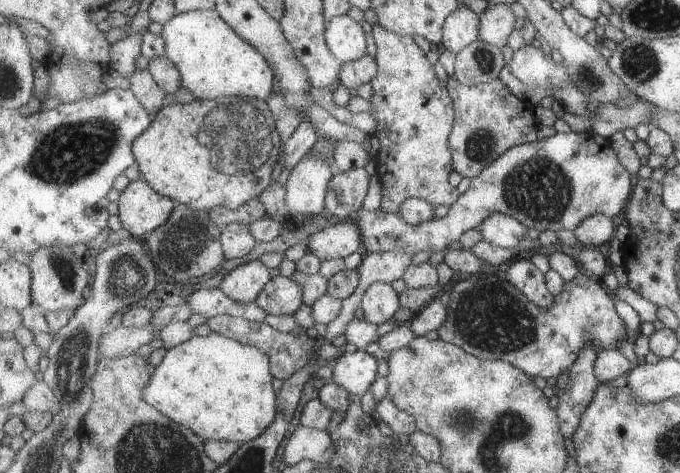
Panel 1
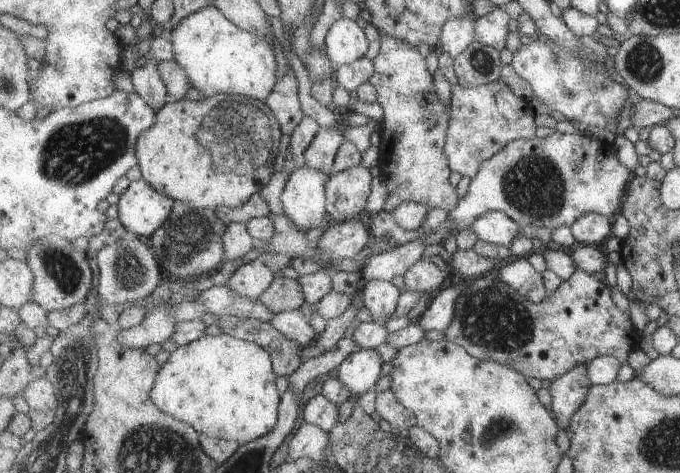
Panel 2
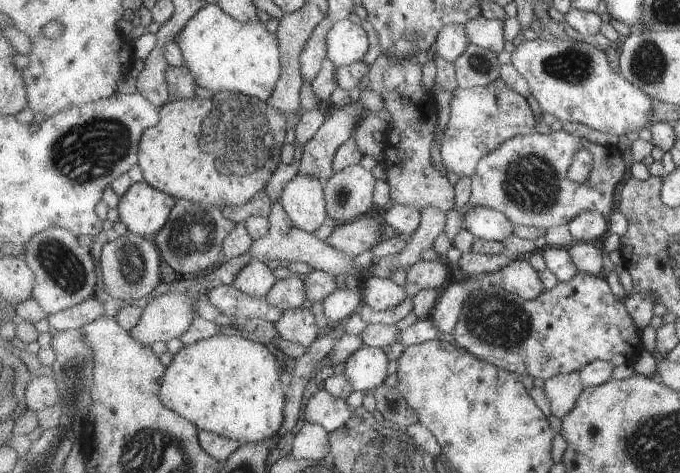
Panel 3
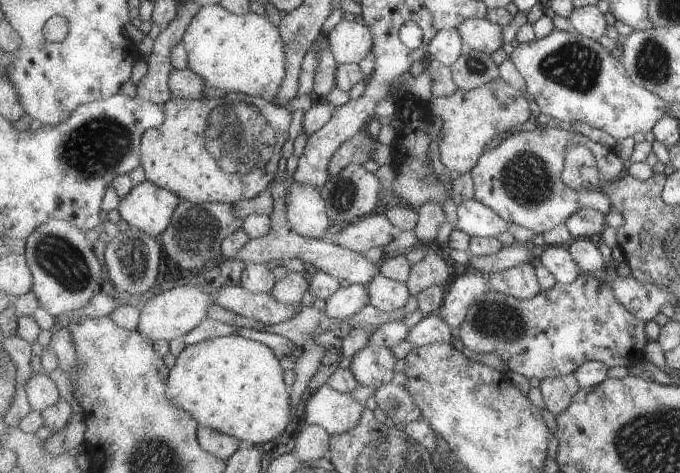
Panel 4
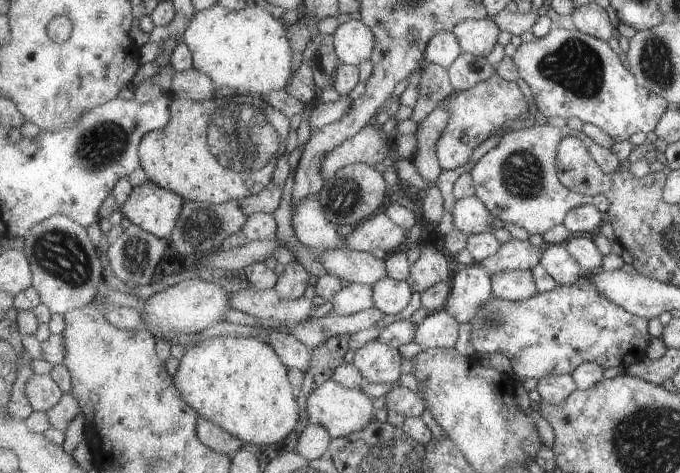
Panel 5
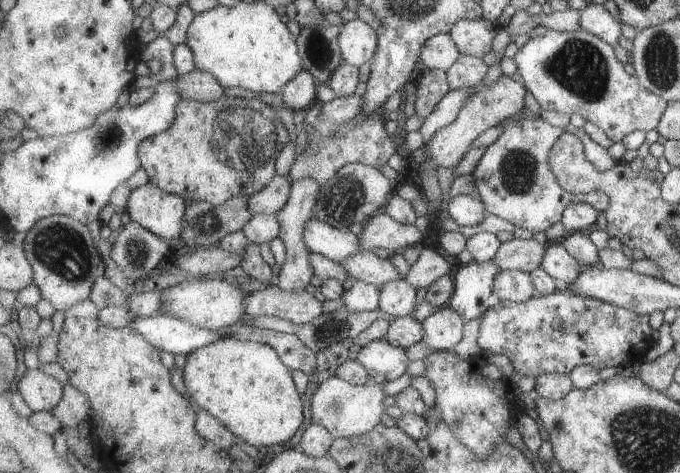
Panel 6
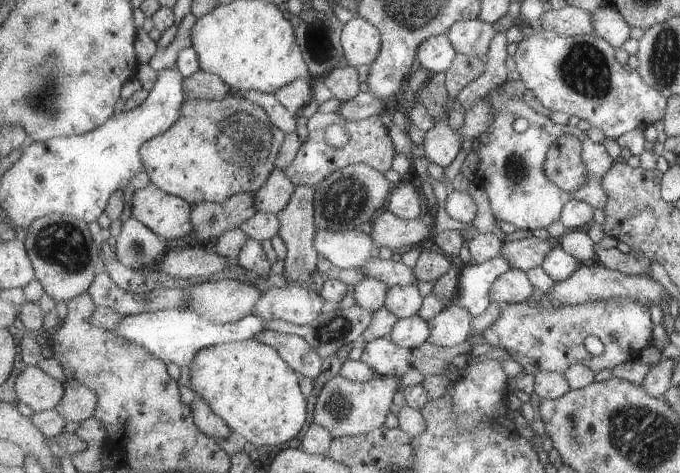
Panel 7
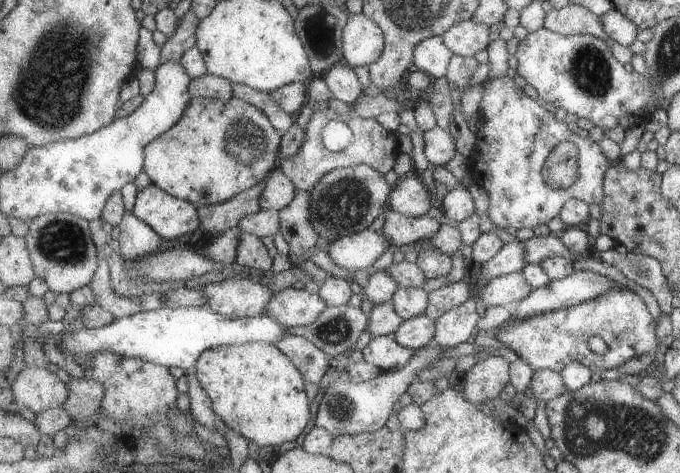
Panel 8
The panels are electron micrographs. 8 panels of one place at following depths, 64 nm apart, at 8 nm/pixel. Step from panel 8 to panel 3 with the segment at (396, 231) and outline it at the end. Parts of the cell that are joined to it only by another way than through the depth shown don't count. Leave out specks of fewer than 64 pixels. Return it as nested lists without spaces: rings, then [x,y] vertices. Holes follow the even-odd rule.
[[[382,211],[361,215],[352,221],[338,223],[332,233],[324,239],[329,246],[357,258],[359,254],[371,250],[382,240],[382,228],[387,223]]]

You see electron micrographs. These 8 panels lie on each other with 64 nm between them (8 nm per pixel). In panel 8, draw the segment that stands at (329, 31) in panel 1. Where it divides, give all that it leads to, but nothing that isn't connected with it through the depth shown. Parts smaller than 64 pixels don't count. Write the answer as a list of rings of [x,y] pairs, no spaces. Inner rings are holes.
[[[365,13],[350,15],[343,40],[345,64],[353,68],[377,62],[386,45],[384,30]]]

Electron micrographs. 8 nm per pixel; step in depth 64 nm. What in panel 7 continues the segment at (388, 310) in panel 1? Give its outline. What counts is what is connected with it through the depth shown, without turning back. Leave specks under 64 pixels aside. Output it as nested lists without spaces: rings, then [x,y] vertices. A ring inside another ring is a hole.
[[[416,284],[389,287],[386,307],[398,319],[409,318],[422,309],[423,296]]]

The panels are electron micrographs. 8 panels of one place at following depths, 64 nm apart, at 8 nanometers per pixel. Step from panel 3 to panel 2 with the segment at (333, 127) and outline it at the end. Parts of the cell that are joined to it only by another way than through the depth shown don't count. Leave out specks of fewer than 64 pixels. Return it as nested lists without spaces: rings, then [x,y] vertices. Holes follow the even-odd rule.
[[[332,127],[320,129],[303,156],[306,160],[305,165],[332,176],[332,168],[334,167],[339,147],[345,141],[346,138],[337,129]]]

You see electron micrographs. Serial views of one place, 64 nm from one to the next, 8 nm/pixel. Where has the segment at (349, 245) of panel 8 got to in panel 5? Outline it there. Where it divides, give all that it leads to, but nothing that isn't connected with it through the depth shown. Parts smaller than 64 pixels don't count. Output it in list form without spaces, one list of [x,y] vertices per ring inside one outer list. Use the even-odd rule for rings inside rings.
[[[318,195],[310,196],[298,206],[291,217],[295,237],[303,245],[317,249],[349,249],[346,237],[337,234],[335,225],[327,220]]]

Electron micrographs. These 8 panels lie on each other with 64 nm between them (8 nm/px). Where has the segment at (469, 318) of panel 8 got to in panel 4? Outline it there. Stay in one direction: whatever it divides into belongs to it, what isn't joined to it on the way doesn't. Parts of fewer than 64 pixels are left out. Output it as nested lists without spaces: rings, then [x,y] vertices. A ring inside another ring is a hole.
[[[439,313],[422,318],[414,327],[410,328],[406,336],[407,342],[415,347],[450,343],[451,338],[454,338],[453,329],[440,318]]]

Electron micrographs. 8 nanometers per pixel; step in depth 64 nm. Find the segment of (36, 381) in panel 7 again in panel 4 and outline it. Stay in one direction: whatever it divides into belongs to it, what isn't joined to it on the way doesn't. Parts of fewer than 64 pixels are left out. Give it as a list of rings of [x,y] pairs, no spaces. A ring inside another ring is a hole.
[[[33,374],[26,382],[25,391],[33,411],[42,412],[62,399],[57,384],[49,378],[48,374]]]

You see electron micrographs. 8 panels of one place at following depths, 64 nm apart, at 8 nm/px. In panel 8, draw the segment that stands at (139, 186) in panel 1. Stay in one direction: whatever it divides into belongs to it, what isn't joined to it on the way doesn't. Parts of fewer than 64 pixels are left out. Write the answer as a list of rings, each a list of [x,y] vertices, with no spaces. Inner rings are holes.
[[[153,182],[138,191],[132,213],[142,225],[153,227],[164,240],[175,240],[200,226],[198,207],[170,195]]]

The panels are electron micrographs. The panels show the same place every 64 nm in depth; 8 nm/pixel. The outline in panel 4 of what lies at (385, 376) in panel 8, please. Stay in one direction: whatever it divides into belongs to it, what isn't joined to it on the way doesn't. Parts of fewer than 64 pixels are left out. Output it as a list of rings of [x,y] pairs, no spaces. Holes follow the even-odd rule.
[[[324,384],[306,400],[305,424],[322,426],[330,435],[350,431],[366,409],[351,396]]]

